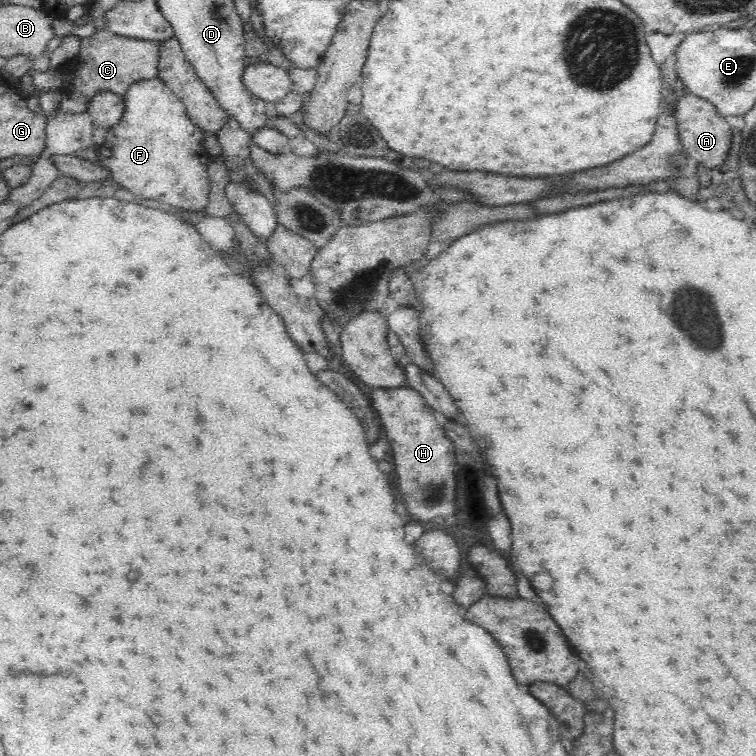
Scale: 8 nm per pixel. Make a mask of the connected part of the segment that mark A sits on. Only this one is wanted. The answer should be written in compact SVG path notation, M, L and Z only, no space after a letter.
M687 93L676 100L676 124L680 133L680 142L688 154L691 164L700 164L706 169L718 168L726 162L732 148L732 127L725 116L717 112L710 101Z

